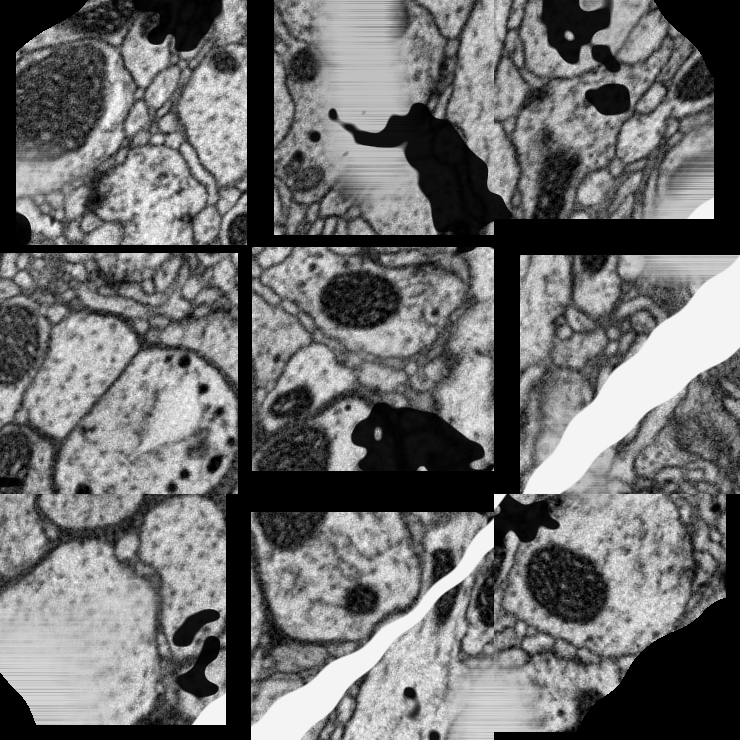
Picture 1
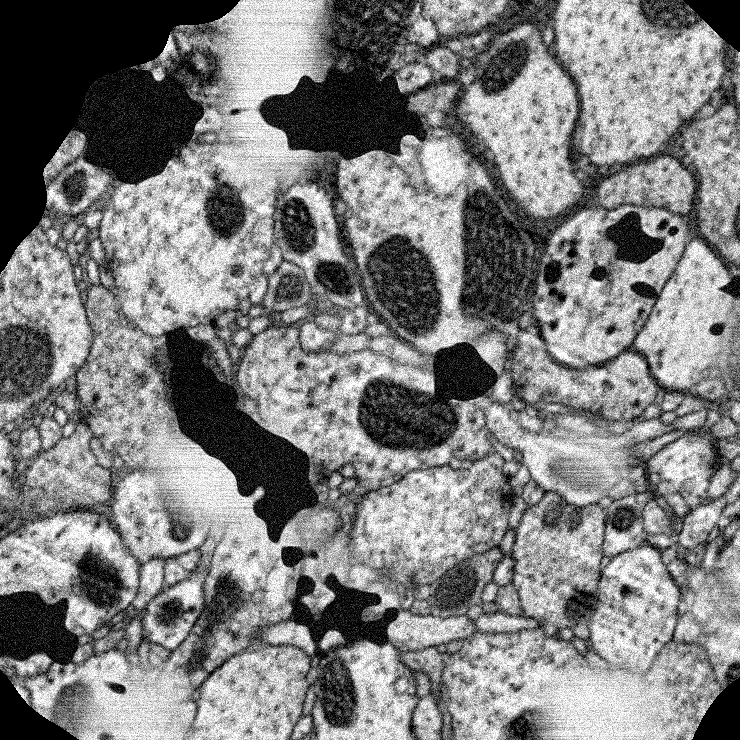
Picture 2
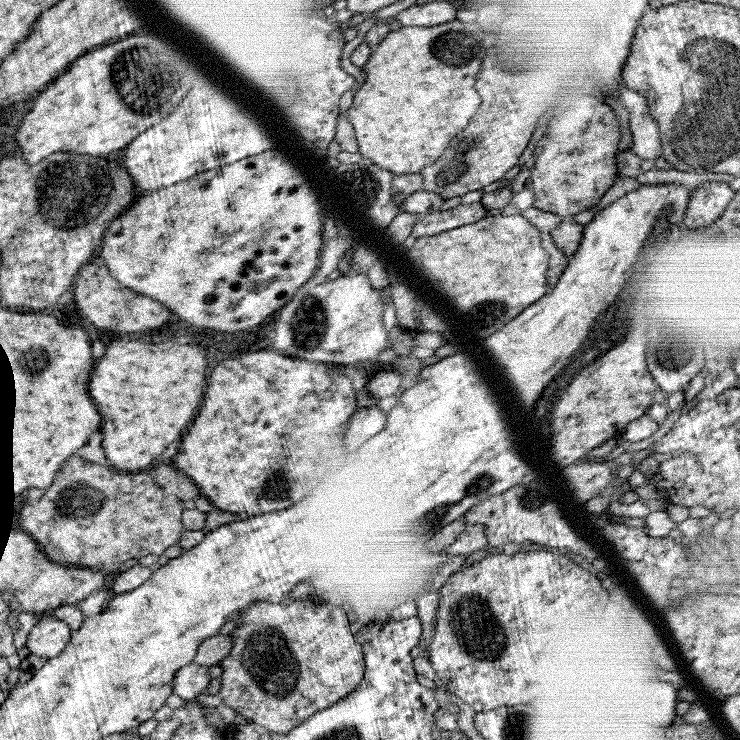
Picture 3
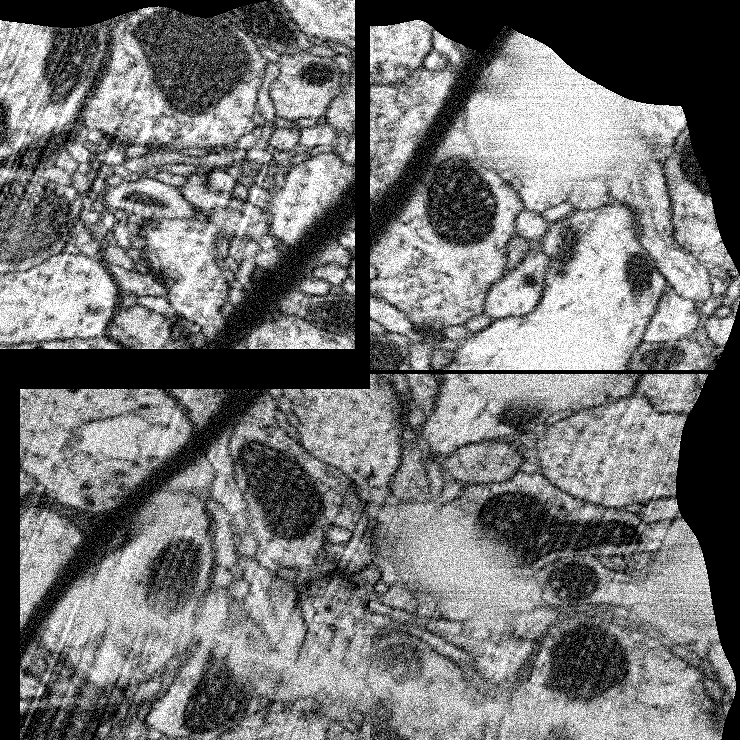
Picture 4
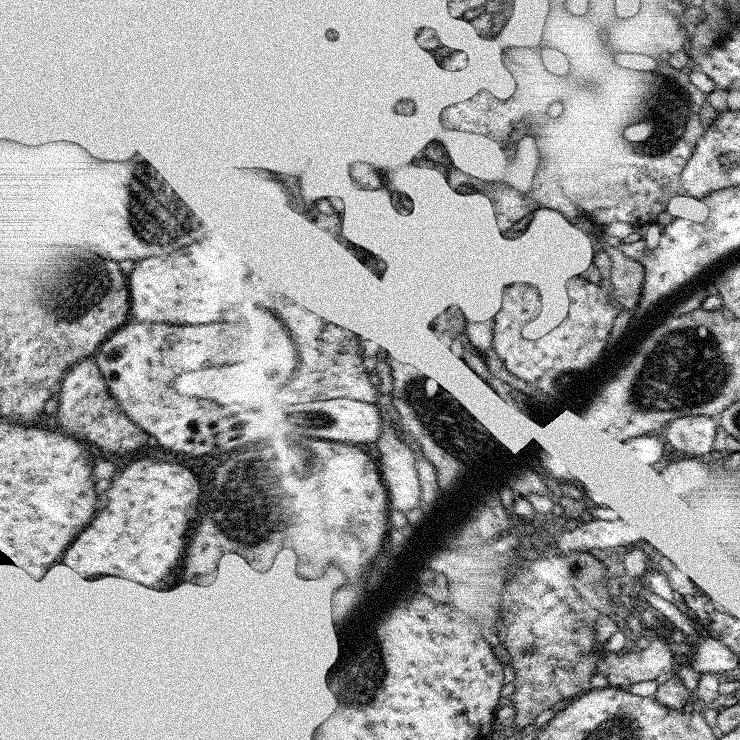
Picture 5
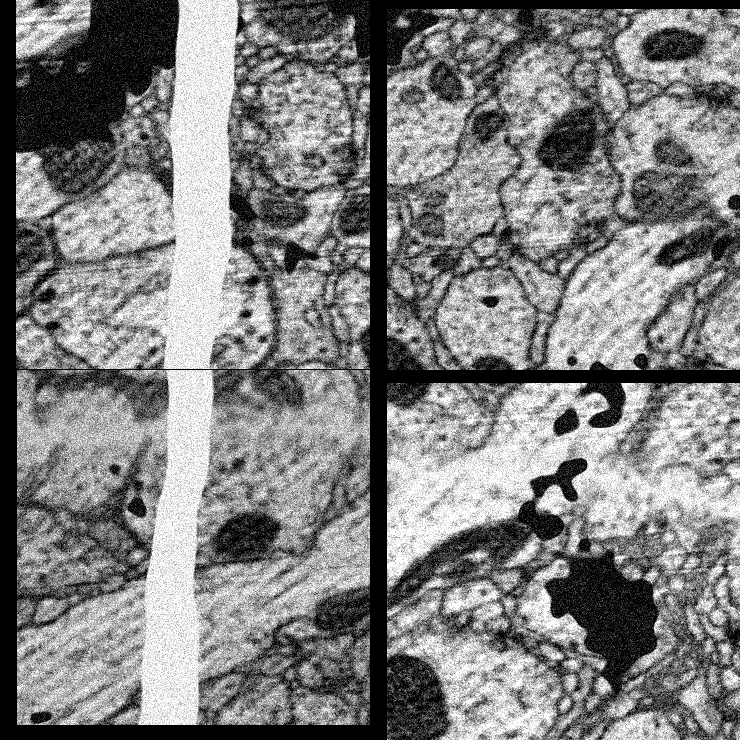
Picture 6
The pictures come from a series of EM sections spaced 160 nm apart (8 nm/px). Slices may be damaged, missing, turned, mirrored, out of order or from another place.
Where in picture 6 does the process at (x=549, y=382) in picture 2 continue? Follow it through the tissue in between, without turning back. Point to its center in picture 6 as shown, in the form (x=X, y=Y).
(x=294, y=292)

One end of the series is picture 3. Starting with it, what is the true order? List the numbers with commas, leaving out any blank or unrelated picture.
3, 6, 1, 5, 4, 2

